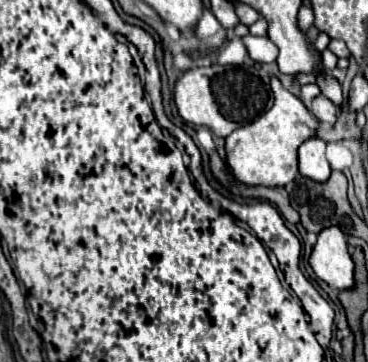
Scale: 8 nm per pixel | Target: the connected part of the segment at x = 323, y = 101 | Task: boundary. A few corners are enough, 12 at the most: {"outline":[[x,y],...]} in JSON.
{"outline":[[322,96],[312,100],[310,112],[326,124],[334,124],[338,110]]}

